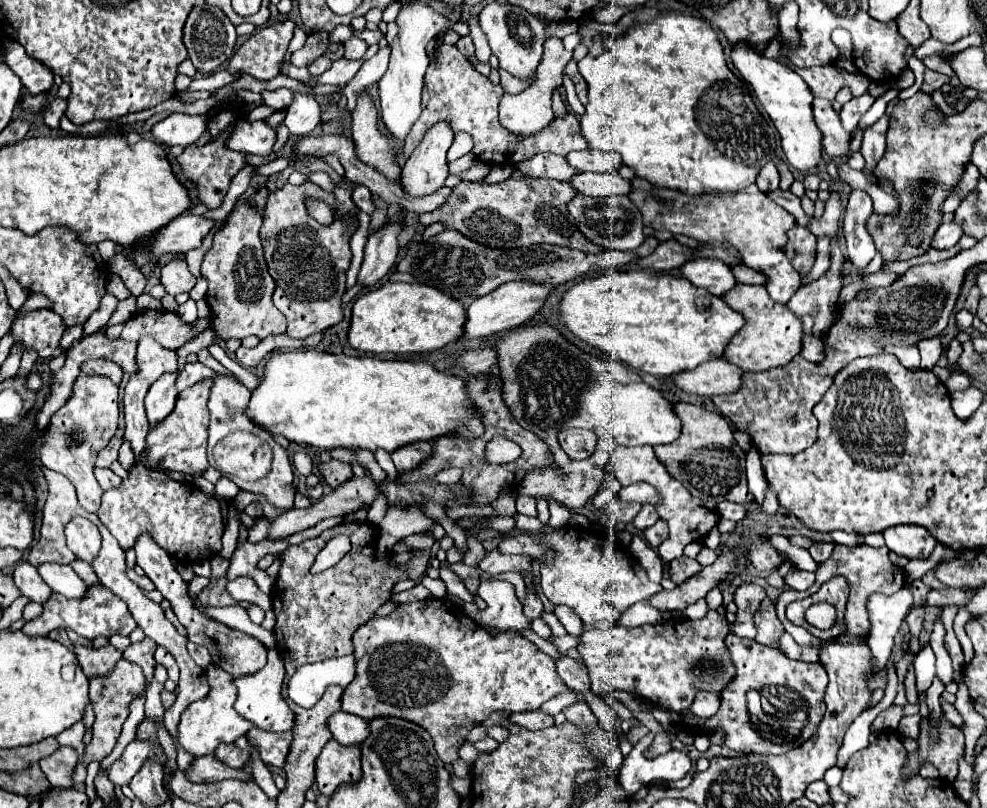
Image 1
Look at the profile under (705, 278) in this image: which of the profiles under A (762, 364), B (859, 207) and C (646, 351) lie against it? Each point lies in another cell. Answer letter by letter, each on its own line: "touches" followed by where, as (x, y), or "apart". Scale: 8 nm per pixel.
A: touches (731, 288)
B: apart
C: touches (698, 286)

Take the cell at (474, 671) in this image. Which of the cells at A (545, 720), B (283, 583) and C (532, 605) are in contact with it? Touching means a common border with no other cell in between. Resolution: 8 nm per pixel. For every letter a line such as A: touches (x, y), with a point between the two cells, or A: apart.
A: touches (522, 711)
B: touches (355, 631)
C: apart

